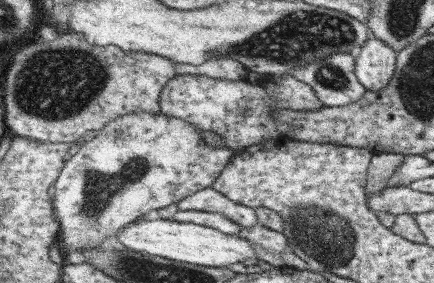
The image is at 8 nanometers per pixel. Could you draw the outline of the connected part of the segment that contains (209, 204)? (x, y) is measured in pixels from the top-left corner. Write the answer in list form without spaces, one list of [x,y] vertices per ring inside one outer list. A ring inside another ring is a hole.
[[[211,188],[199,190],[197,194],[191,194],[189,198],[183,198],[181,202],[177,202],[177,206],[179,206],[181,212],[183,210],[197,210],[197,212],[221,214],[223,218],[231,220],[239,228],[251,228],[251,226],[257,224],[255,218],[253,218],[253,208],[229,202],[227,198],[223,198],[219,192],[215,192]]]

